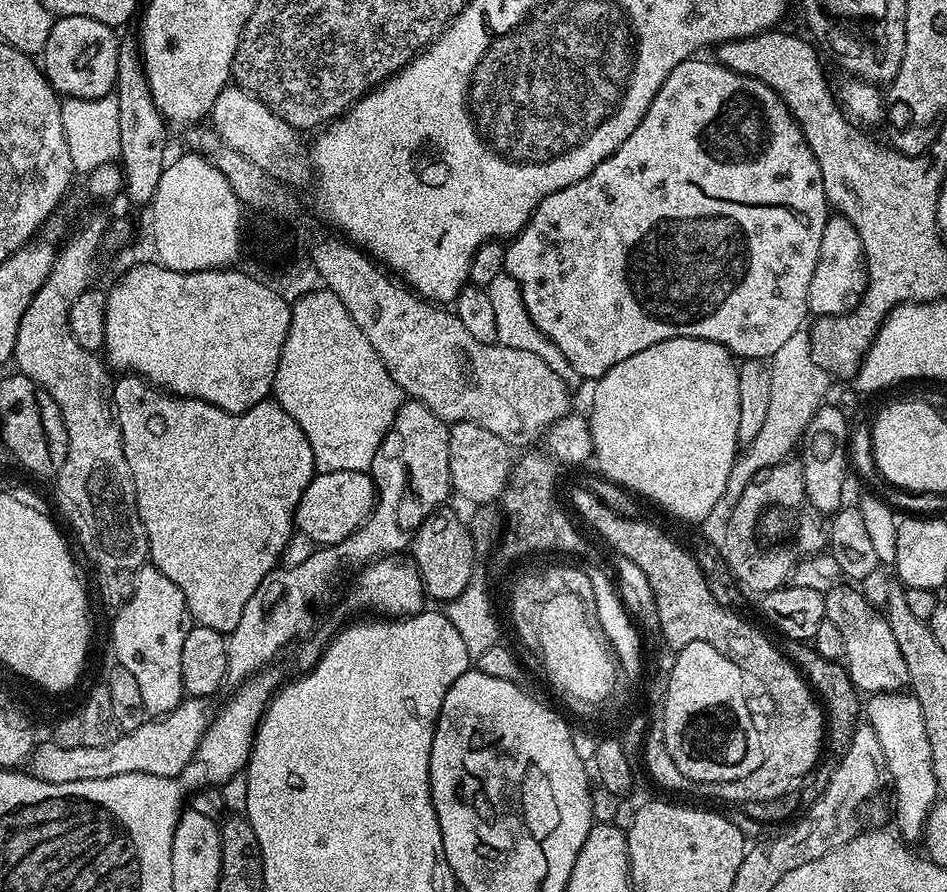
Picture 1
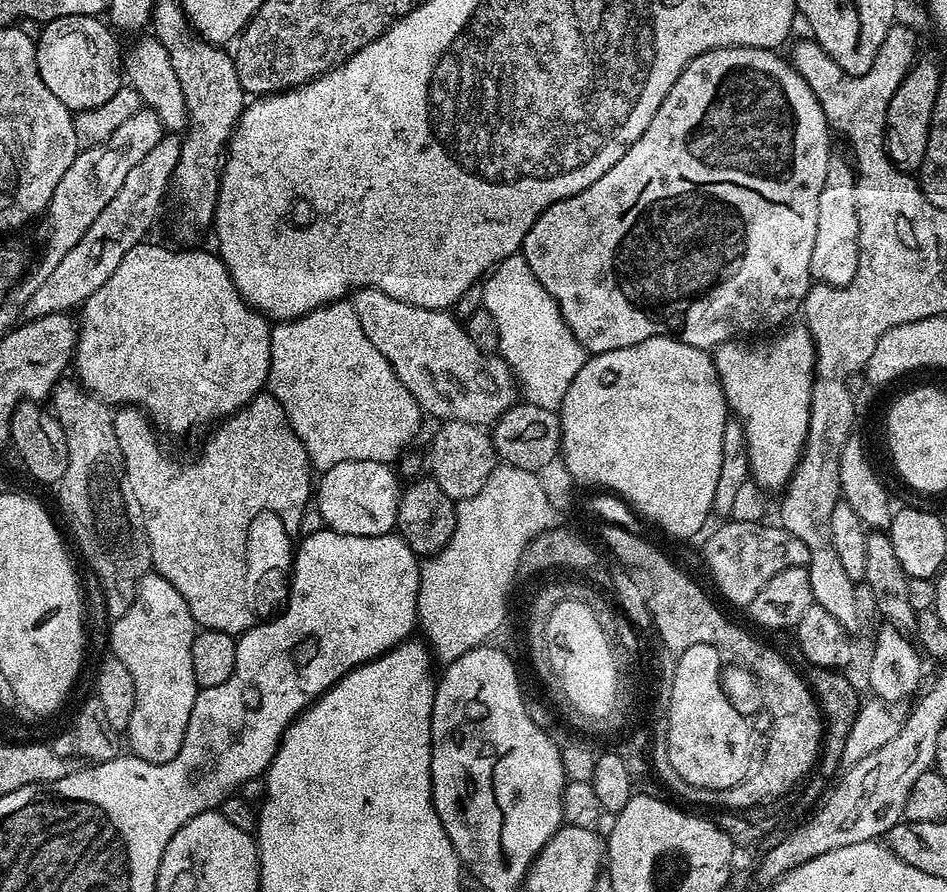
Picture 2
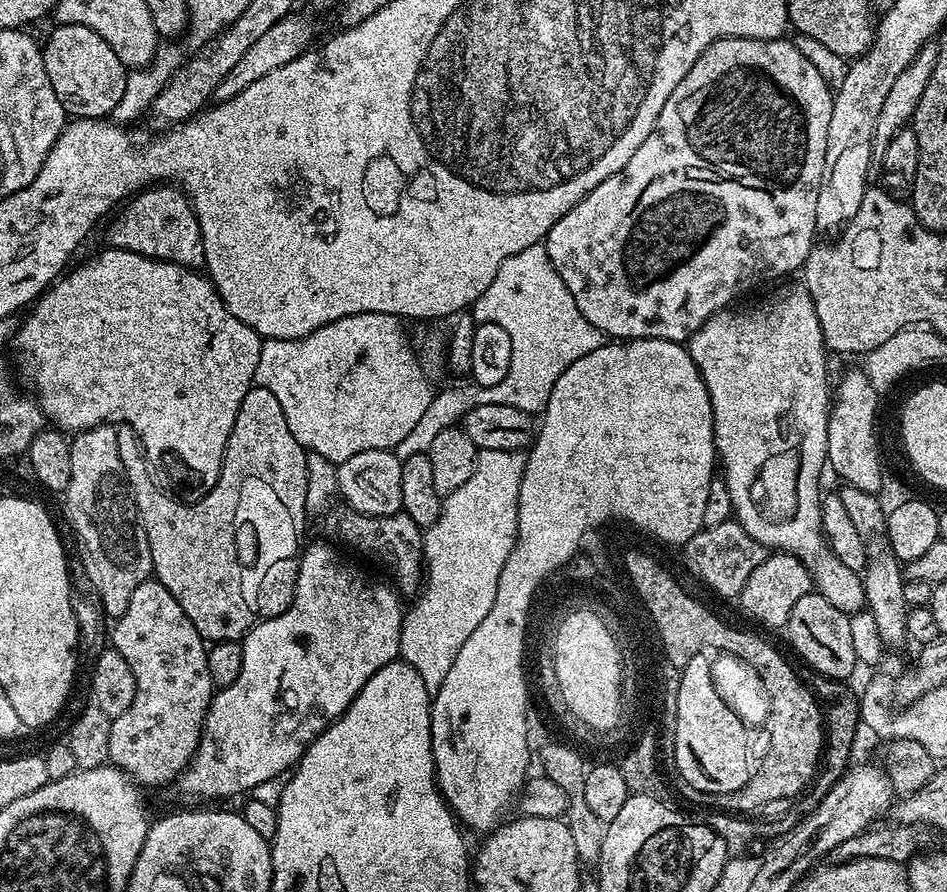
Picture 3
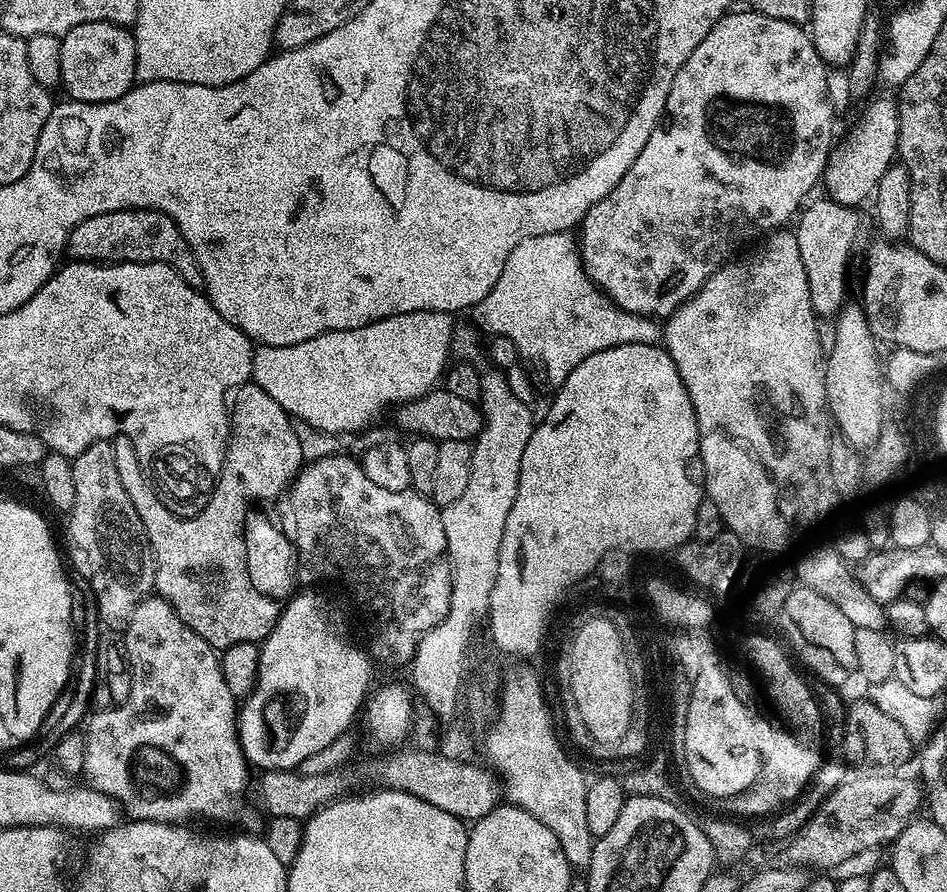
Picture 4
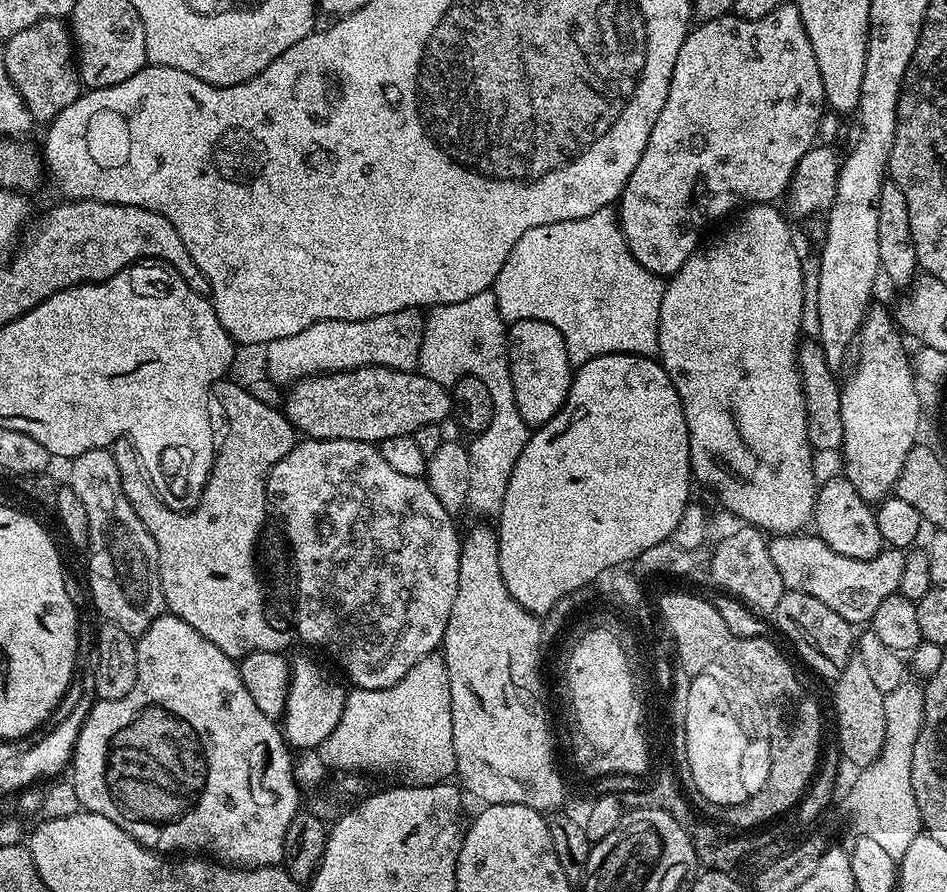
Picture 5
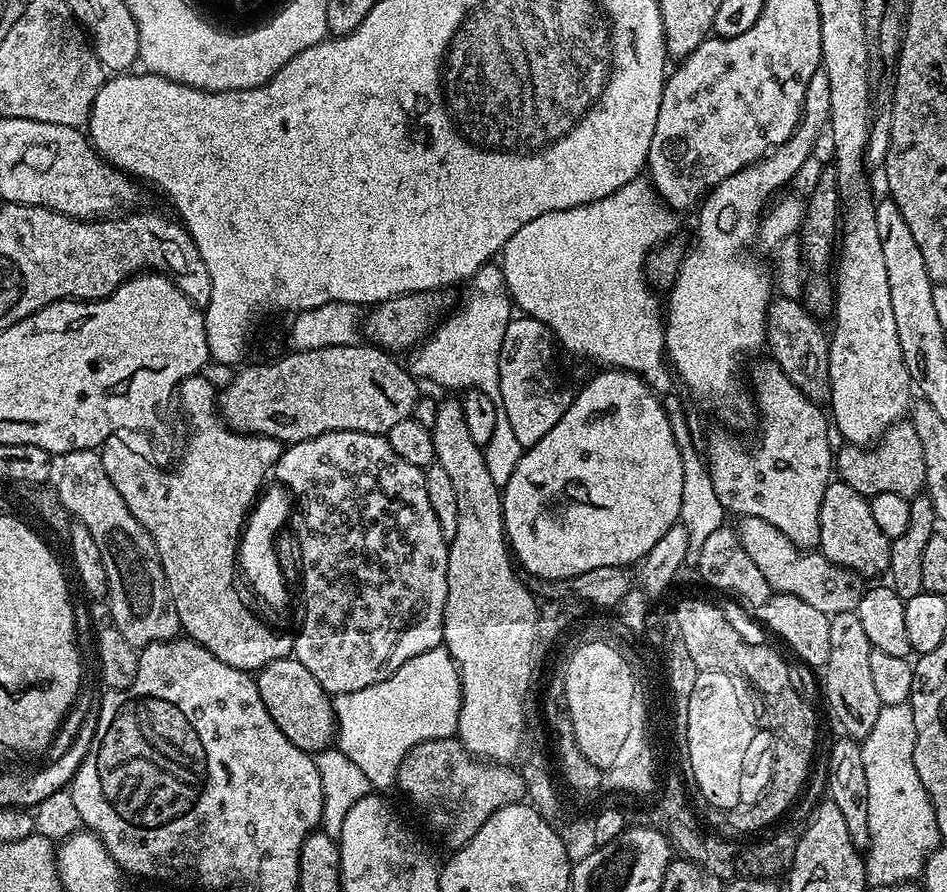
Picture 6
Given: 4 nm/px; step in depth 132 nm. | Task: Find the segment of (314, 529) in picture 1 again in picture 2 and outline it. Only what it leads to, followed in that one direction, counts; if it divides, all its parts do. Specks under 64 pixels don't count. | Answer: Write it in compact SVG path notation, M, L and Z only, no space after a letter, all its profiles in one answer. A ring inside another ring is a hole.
M351 460L338 462L338 466L327 469L324 476L319 477L314 488L314 506L322 514L325 525L338 534L354 534L355 536L387 536L395 529L398 502L402 491L402 484L396 481L397 473L392 464L382 462L366 462L365 460Z

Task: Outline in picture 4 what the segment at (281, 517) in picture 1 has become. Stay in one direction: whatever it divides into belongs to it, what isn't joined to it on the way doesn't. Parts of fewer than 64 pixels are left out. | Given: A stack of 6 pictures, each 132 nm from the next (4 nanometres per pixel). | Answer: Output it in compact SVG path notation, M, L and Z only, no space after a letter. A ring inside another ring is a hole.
M249 382L235 389L230 404L230 435L228 446L224 449L224 465L220 467L220 477L216 479L216 486L204 509L191 518L176 516L160 501L154 484L144 477L147 475L141 469L129 436L117 436L111 441L118 466L118 478L122 478L126 495L130 497L130 502L134 502L138 518L142 518L142 526L156 557L155 591L175 610L178 618L182 618L182 622L186 622L186 626L190 626L190 630L194 630L194 634L198 634L198 638L205 640L211 648L223 650L238 642L254 642L259 645L280 620L281 605L273 597L261 594L250 582L244 522L250 512L248 503L251 500L256 500L259 496L283 497L304 467L304 448L300 445L300 436L295 427L297 425L288 412L282 410L282 406L278 406L278 402L274 402L274 398L270 398L262 386Z

